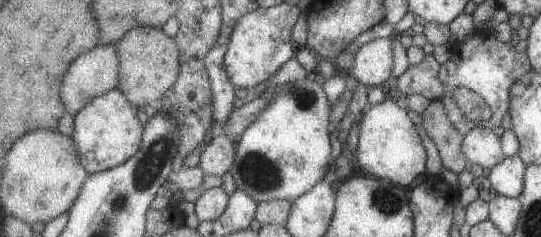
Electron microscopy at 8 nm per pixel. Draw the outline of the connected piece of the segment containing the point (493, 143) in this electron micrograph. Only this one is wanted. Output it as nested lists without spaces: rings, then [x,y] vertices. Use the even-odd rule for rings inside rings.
[[[475,125],[463,135],[461,147],[470,164],[478,164],[483,169],[491,169],[505,159],[500,137],[484,125]]]

